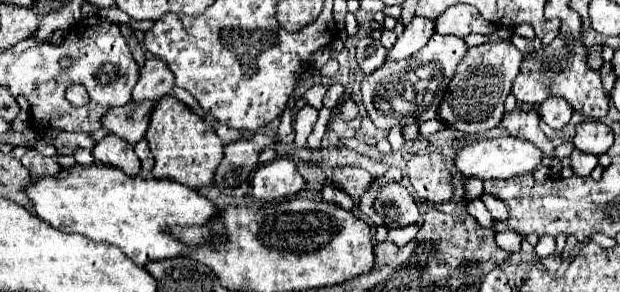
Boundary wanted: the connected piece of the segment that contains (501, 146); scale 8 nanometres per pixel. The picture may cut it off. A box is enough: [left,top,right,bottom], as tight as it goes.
[455,136,543,180]

